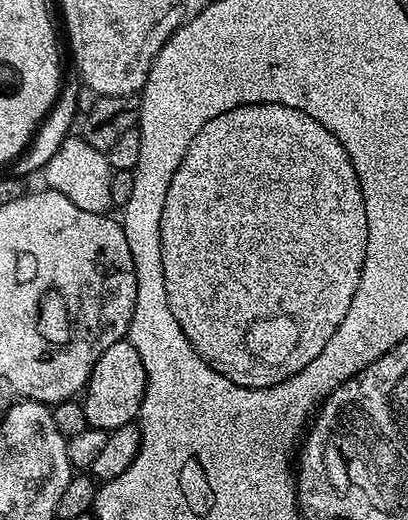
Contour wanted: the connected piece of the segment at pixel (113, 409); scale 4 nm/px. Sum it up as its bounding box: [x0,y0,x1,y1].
[83,339,145,431]

